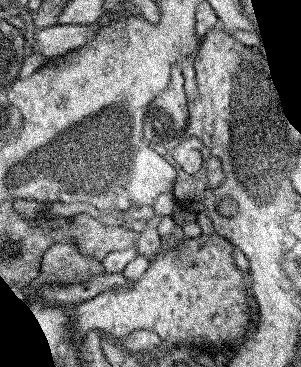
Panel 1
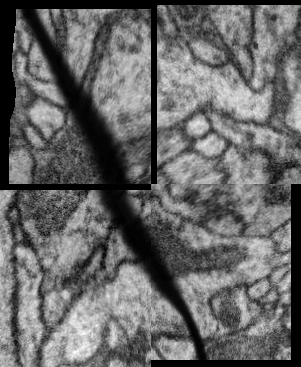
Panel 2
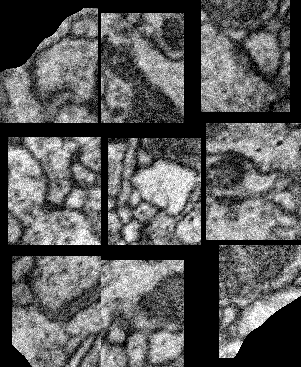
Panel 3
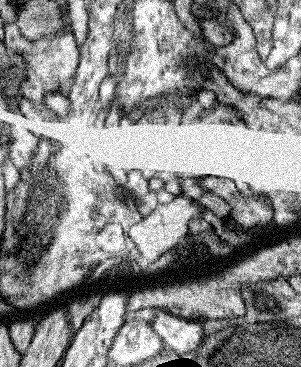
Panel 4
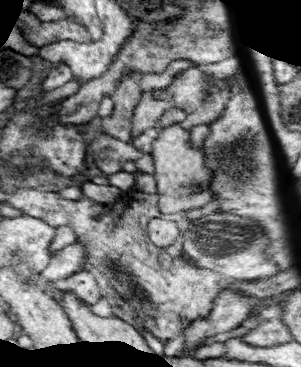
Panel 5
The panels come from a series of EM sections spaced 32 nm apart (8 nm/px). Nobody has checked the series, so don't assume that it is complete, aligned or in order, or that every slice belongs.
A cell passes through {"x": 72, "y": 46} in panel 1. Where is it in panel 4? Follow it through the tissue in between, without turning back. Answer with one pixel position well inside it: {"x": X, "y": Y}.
{"x": 177, "y": 334}

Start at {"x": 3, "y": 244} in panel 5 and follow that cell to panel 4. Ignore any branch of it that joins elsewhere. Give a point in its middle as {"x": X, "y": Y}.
{"x": 53, "y": 66}

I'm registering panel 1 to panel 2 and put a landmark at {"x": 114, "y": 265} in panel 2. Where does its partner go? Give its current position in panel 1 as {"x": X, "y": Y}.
{"x": 172, "y": 79}

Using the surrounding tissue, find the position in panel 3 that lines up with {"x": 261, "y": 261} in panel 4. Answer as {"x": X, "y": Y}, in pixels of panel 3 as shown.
{"x": 139, "y": 50}

